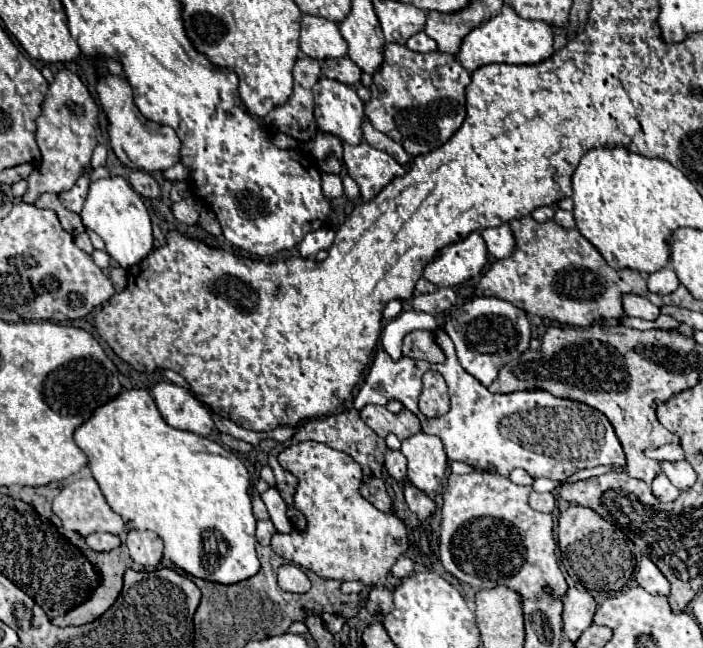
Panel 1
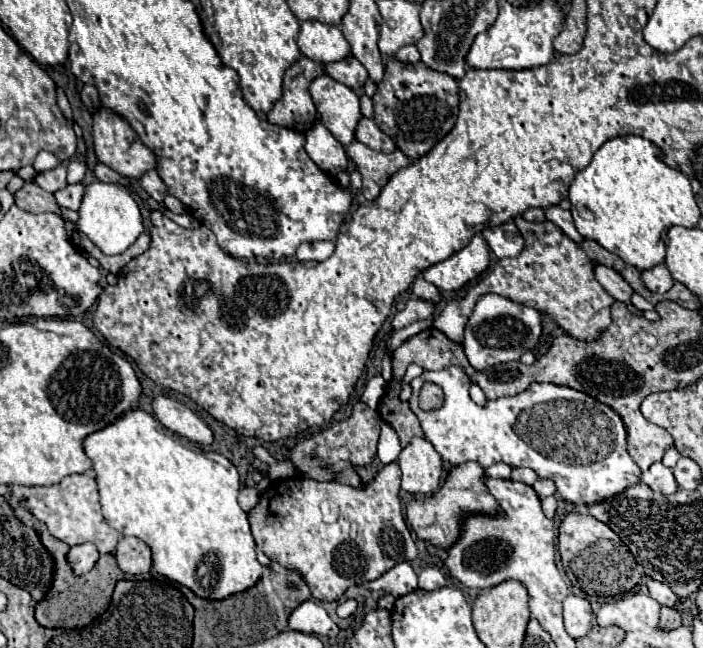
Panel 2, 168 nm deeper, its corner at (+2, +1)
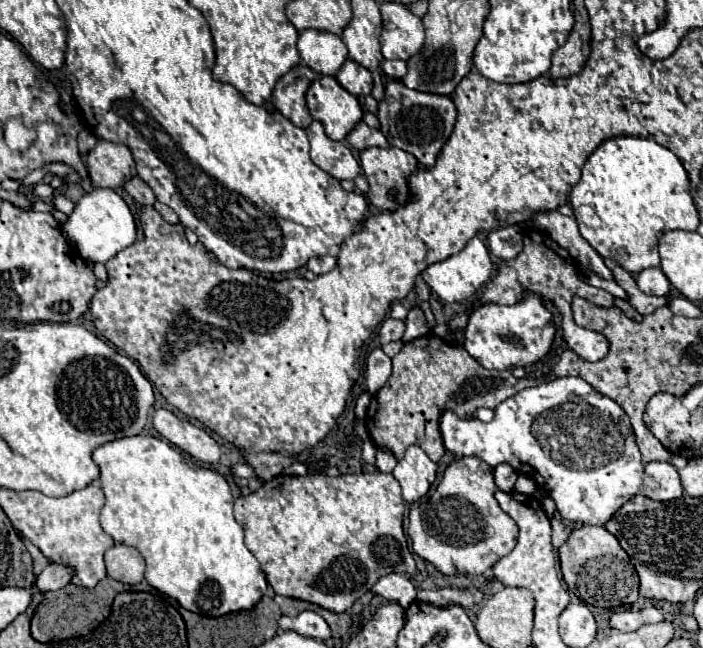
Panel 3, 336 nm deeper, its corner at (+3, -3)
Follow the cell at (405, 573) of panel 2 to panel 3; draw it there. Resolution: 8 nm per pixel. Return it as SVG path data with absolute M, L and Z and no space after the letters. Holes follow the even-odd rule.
M388 574L380 578L372 588L372 592L384 596L386 600L398 602L402 608L408 608L416 600L416 590L412 582L402 574Z

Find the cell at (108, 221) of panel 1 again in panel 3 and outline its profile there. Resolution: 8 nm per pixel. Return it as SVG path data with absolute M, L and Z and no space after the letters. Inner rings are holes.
M94 188L92 192L84 194L76 204L74 212L68 216L68 222L62 224L62 230L66 238L78 248L80 256L90 264L108 262L136 240L134 216L130 214L126 202L110 188Z

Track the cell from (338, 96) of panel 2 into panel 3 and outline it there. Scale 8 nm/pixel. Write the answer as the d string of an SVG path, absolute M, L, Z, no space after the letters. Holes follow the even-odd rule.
M318 76L306 92L306 102L312 118L324 126L332 140L344 140L362 120L358 98L346 92L334 76Z

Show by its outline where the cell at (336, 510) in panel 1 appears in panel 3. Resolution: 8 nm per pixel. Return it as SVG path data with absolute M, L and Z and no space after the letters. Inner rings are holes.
M310 470L306 476L276 476L250 496L234 502L234 518L246 532L246 546L258 558L268 584L276 594L318 604L330 612L346 612L384 574L412 574L414 558L402 530L405 502L391 473L342 474L330 478Z

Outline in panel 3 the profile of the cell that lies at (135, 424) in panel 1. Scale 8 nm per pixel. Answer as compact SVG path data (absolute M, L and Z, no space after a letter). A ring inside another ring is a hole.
M132 436L108 442L92 454L100 466L106 504L100 512L102 528L114 542L140 550L146 560L146 582L158 592L174 598L182 608L220 618L224 614L254 608L266 590L266 578L258 568L258 560L244 544L244 530L232 516L232 494L228 482L214 470L194 466L188 456L162 438Z

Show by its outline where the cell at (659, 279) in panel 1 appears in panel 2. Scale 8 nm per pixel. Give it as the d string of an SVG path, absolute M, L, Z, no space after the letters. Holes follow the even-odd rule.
M657 264L649 270L643 272L643 282L645 286L651 290L651 292L657 292L657 294L665 294L671 286L673 286L673 278L671 278L671 272L667 270L665 264Z

